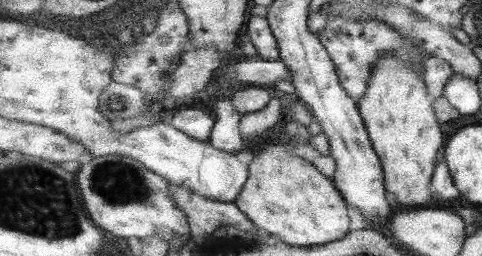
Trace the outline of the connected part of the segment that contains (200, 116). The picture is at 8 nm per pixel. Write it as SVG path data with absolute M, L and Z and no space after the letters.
M182 108L173 118L172 124L192 138L196 138L205 143L210 143L217 123L214 116L203 108Z

